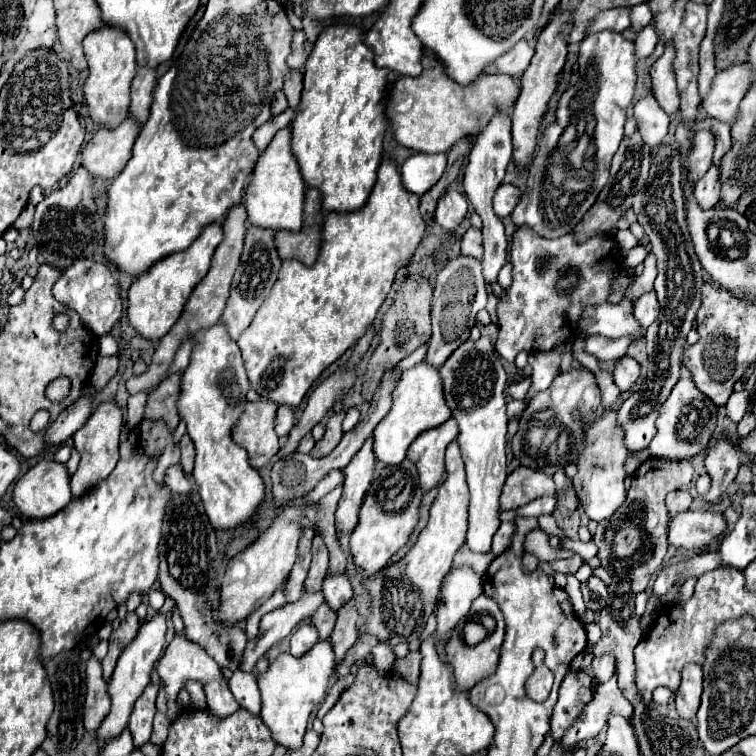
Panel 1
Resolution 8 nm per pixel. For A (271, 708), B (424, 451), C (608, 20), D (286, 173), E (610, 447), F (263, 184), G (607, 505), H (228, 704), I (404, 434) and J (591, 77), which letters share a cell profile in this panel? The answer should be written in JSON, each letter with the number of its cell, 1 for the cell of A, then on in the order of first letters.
{"A":1,"B":2,"C":3,"D":4,"E":5,"F":4,"G":5,"H":6,"I":7,"J":8}

